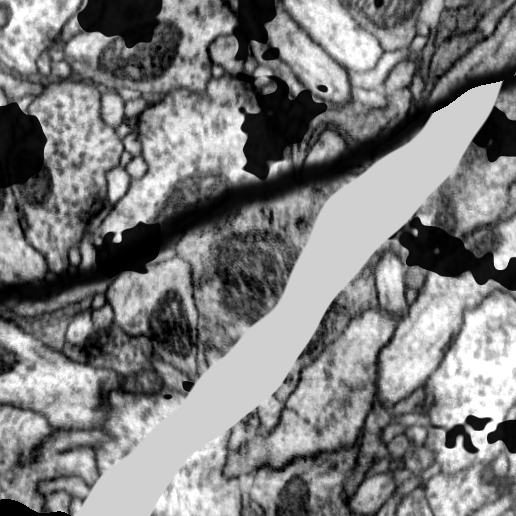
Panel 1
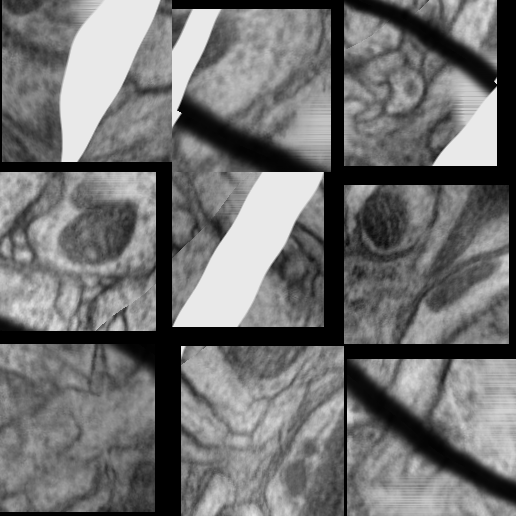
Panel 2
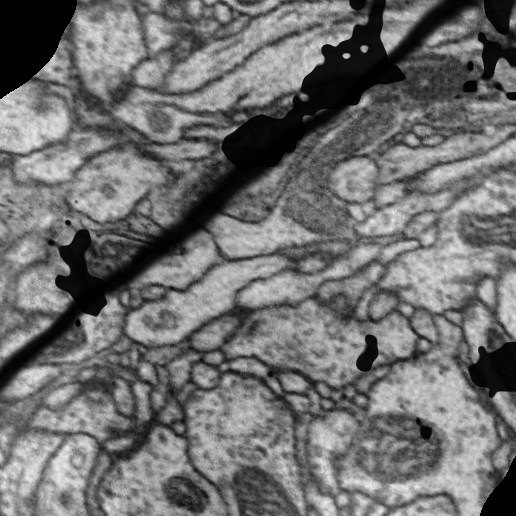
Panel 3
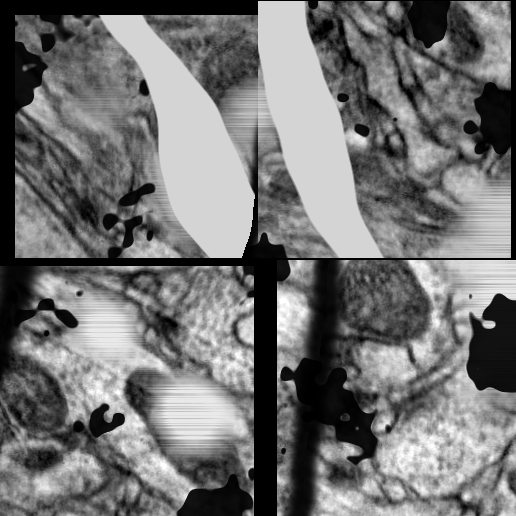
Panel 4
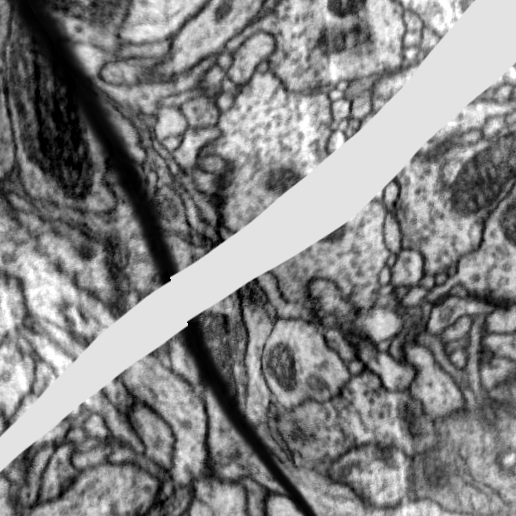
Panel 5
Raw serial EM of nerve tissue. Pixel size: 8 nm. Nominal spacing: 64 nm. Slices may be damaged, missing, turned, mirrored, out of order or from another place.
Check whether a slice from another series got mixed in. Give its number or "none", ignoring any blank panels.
none

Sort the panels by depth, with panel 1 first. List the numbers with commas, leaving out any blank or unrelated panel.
1, 2, 5, 3, 4

